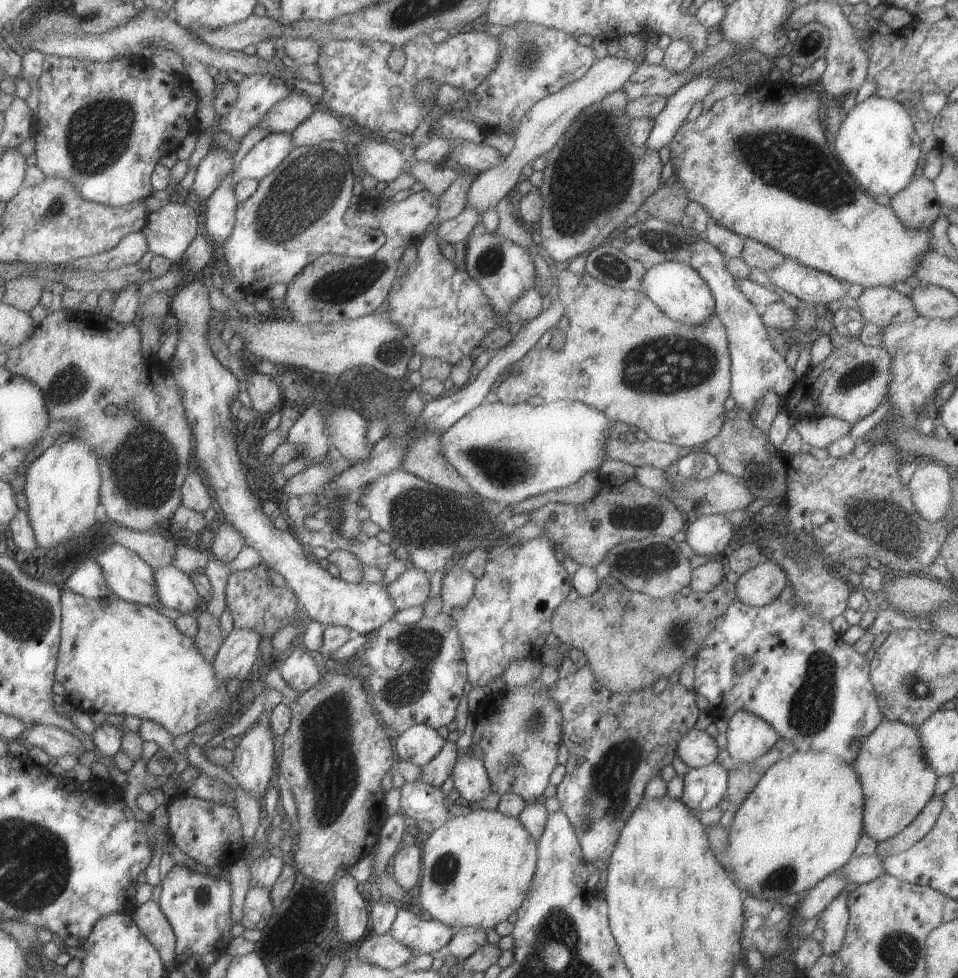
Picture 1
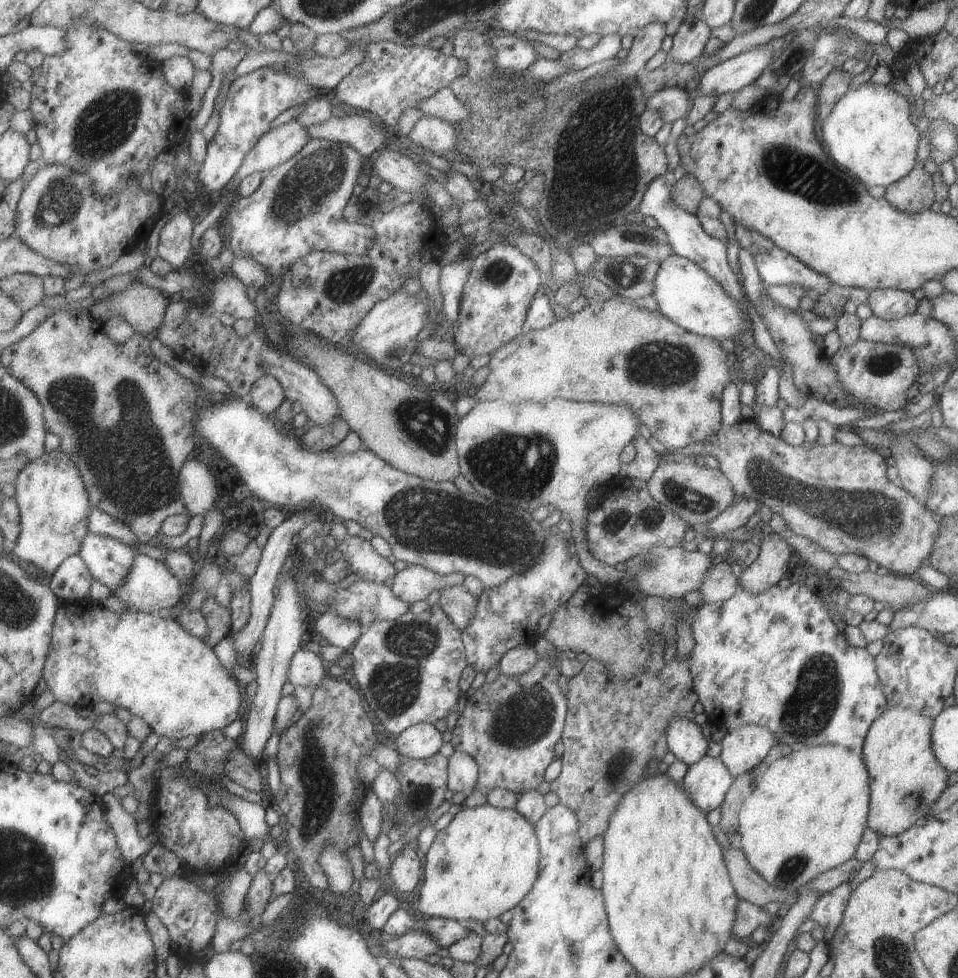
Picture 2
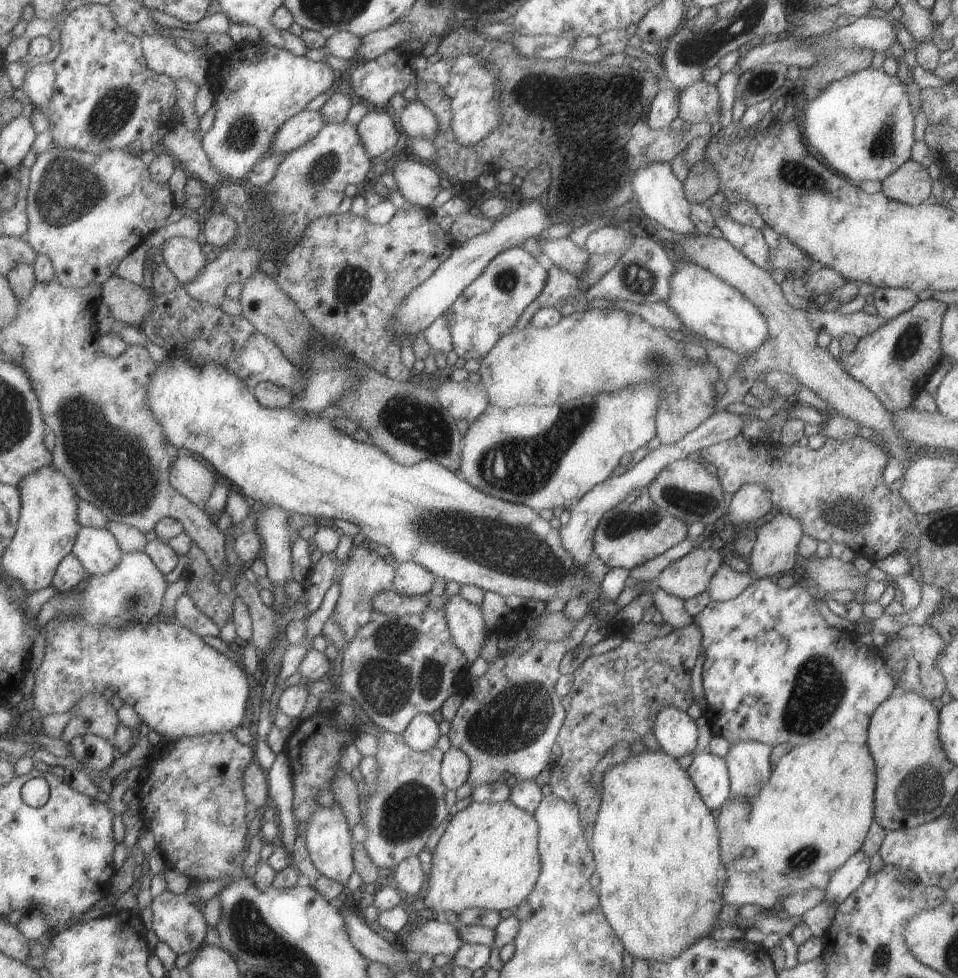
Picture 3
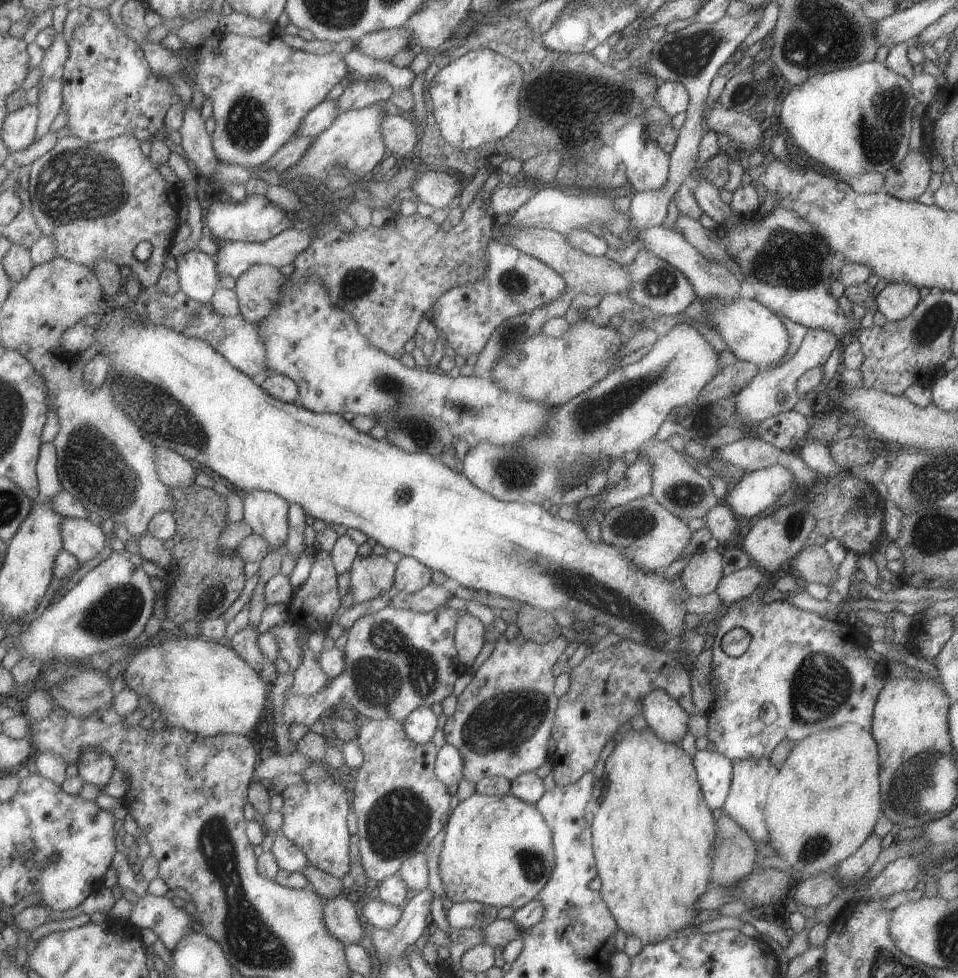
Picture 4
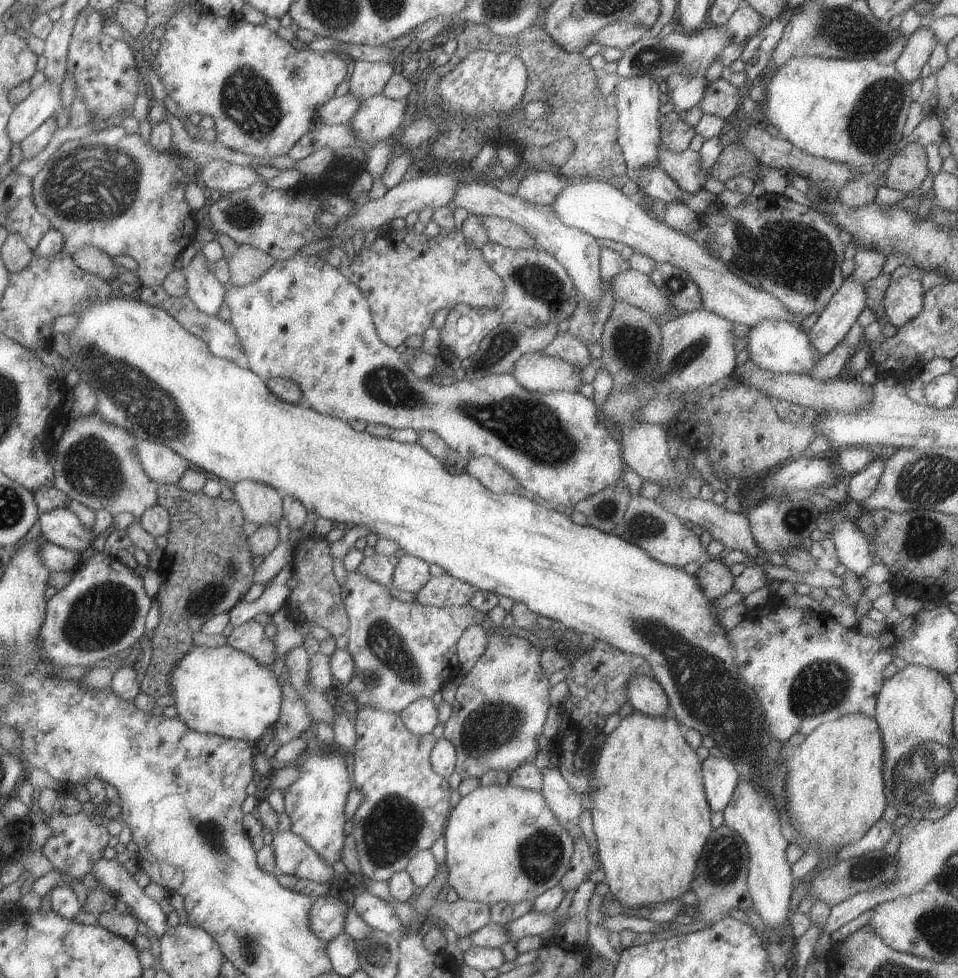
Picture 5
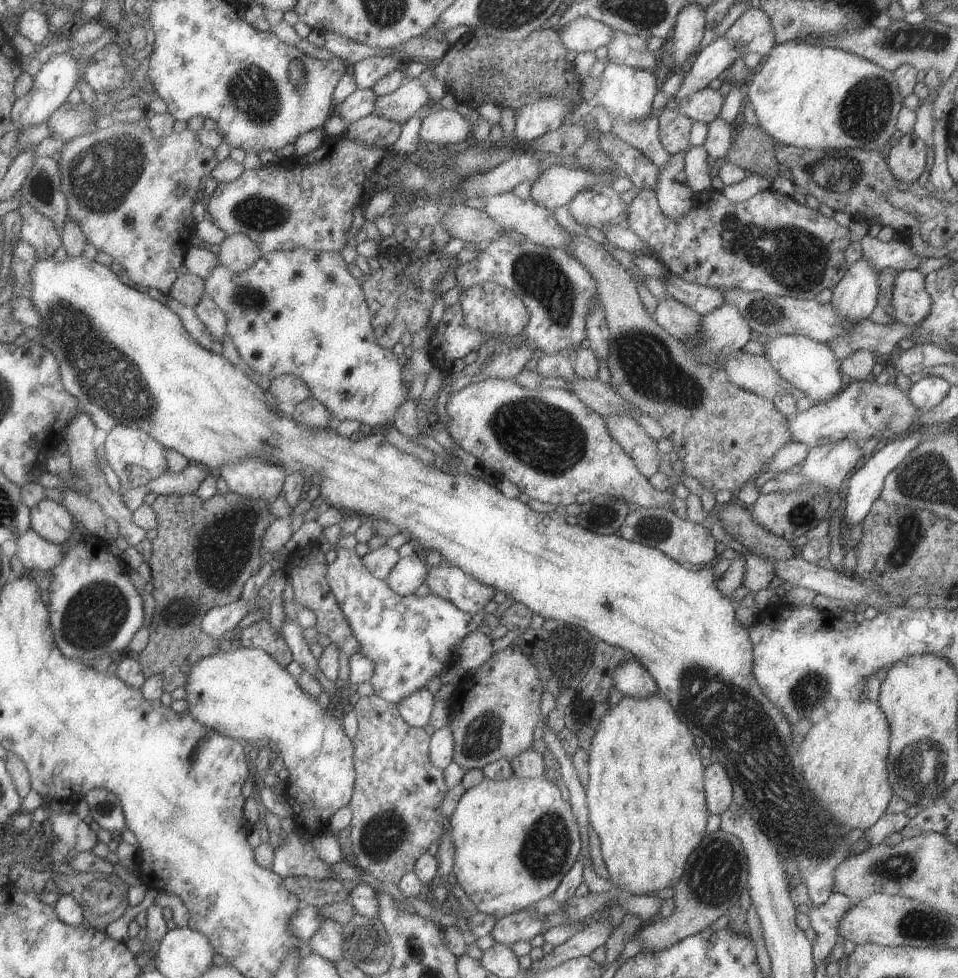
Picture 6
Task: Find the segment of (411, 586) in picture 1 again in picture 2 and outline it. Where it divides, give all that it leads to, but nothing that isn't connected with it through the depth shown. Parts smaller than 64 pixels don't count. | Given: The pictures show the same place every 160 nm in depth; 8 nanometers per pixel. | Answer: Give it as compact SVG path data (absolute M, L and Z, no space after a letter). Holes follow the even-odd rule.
M408 565L397 573L392 589L408 605L415 600L423 600L433 590L440 591L449 585L463 584L463 573L438 575L419 565Z

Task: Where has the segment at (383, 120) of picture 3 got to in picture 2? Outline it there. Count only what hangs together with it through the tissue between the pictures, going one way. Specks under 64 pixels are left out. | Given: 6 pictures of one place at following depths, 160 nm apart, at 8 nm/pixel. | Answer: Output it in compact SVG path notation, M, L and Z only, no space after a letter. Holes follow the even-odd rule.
M349 115L331 117L325 122L308 127L311 139L327 139L353 145L367 159L373 152L381 151L391 135L382 124L365 116Z

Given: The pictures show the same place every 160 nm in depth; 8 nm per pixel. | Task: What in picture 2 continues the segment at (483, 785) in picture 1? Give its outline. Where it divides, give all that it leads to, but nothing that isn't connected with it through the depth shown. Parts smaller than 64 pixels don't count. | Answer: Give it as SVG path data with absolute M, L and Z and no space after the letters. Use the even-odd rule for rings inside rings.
M453 751L449 756L449 790L469 796L476 787L477 771L477 763L471 755L463 751Z

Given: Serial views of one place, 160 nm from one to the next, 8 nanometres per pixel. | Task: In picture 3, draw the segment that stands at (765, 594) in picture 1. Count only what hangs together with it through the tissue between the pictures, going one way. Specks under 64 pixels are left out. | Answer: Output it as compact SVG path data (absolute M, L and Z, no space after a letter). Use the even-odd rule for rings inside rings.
M779 513L779 516L770 517L759 527L749 555L750 579L774 579L790 573L802 535L801 525L792 516Z

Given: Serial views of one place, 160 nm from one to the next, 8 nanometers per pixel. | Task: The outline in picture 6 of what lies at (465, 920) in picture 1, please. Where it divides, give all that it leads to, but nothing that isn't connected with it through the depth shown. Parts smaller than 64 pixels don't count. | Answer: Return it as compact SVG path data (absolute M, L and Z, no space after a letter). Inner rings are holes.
M512 774L505 780L483 778L477 786L463 792L449 816L449 836L454 849L452 872L474 904L475 913L499 920L549 897L579 855L581 841L577 825L571 806L561 798L558 787L544 777L521 778Z

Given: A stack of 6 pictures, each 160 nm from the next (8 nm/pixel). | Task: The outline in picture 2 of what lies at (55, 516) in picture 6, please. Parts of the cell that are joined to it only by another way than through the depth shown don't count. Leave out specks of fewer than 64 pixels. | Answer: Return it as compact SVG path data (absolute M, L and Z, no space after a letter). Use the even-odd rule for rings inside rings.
M89 533L80 555L89 565L95 579L106 585L111 593L125 584L136 564L137 550L120 540Z

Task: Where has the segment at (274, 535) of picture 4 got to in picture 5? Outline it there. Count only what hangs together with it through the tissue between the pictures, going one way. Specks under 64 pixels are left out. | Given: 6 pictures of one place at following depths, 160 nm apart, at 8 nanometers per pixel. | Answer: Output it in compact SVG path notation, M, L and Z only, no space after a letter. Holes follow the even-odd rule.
M249 479L235 484L233 488L236 500L250 523L277 528L285 518L283 494L276 488Z

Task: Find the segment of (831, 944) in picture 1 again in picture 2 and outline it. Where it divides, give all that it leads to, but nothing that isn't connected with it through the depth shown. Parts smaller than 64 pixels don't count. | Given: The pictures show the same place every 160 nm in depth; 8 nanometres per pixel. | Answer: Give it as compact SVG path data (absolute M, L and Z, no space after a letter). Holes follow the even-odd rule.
M843 883L830 891L821 893L816 905L809 913L808 918L814 920L824 932L824 940L827 944L833 936L834 930L842 922L842 914L851 894L849 883Z

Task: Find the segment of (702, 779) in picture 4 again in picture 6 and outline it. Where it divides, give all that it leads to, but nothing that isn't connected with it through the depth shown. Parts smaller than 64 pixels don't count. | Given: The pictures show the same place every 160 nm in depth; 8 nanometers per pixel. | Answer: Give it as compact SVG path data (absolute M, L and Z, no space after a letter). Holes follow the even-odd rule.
M709 764L704 768L704 794L708 813L720 816L732 800L731 782L721 764Z

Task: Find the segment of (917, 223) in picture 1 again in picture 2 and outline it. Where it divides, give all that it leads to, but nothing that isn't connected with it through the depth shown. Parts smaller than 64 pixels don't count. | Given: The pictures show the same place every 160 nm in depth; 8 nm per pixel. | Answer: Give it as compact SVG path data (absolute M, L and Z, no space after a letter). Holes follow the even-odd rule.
M916 164L903 178L886 186L884 199L899 212L920 213L933 204L933 183L921 164Z

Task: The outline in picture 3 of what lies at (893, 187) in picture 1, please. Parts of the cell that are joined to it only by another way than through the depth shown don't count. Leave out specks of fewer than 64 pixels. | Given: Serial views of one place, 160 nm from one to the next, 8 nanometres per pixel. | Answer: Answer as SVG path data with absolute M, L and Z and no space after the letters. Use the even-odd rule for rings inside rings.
M863 69L849 76L843 77L838 81L828 84L811 102L807 104L805 112L803 112L802 136L807 140L807 144L825 159L825 164L831 166L835 172L843 174L846 179L853 182L863 183L864 181L882 181L886 176L889 176L892 172L895 172L905 161L910 159L910 152L915 142L913 141L913 112L909 107L909 100L907 100L907 92L905 92L906 86L901 82L897 76L891 76L885 74L881 69Z

